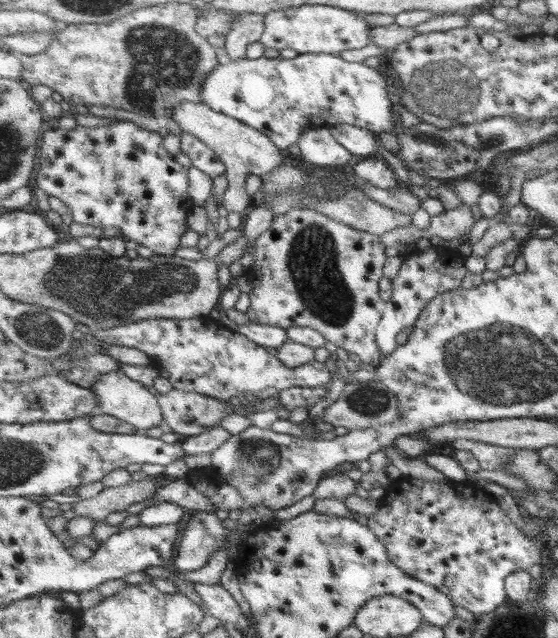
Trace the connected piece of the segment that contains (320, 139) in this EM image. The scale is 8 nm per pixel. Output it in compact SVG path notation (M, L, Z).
M312 126L303 133L299 147L301 157L314 166L320 167L343 166L354 154L340 143L331 128Z

